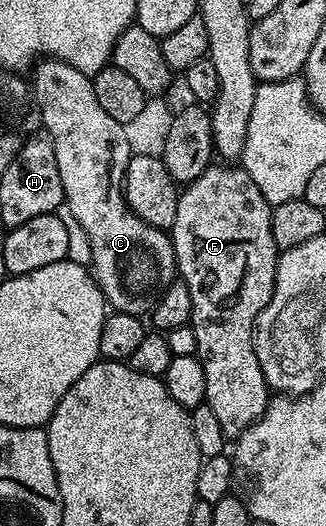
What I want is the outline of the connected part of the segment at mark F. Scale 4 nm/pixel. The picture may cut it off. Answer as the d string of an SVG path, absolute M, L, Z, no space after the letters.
M212 164L179 193L176 220L168 231L181 281L186 282L188 292L192 292L192 316L188 324L196 332L196 357L204 368L204 404L212 408L216 420L220 420L220 428L224 428L230 440L237 440L250 425L257 422L266 405L272 401L272 391L266 385L264 372L260 372L260 360L256 360L254 351L254 325L260 312L264 312L272 300L280 253L272 236L271 209L268 200L260 196L260 188L252 184L252 176L248 176L246 170L234 164Z

